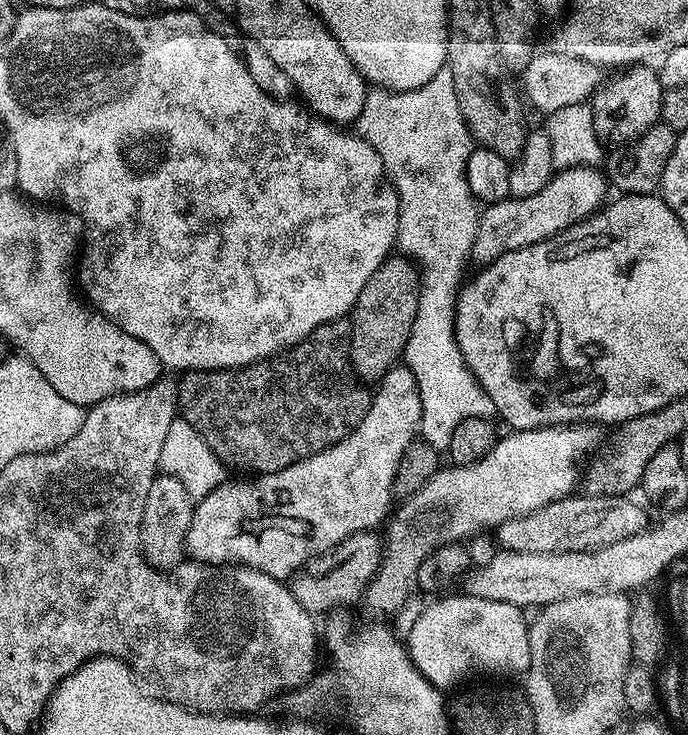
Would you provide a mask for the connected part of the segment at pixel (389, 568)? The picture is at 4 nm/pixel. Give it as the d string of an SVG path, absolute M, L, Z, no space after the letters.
M592 422L535 428L525 432L512 430L507 433L509 436L501 435L496 445L478 462L441 467L440 471L434 474L434 478L430 478L430 482L422 486L422 490L407 497L401 503L404 505L400 509L397 507L387 517L386 527L383 529L385 532L382 532L384 556L380 559L380 569L372 577L363 594L363 603L368 603L369 610L380 616L388 616L391 612L398 611L407 602L412 588L414 592L416 575L424 560L445 544L467 541L485 530L499 528L502 522L510 518L525 516L550 502L560 500L563 496L573 495L577 491L586 458L591 457L601 447L599 431L601 432L601 429Z

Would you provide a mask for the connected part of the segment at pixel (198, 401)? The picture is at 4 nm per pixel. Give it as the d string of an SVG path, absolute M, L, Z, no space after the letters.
M351 319L331 320L314 329L305 340L245 368L185 372L176 386L179 415L200 431L206 446L229 469L245 468L248 474L277 472L302 458L333 448L362 422L372 404L373 393L365 389L360 377L352 371L351 337Z

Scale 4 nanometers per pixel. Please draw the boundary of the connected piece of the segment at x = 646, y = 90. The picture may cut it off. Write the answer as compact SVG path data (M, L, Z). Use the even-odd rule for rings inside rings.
M628 66L609 76L612 77L609 80L607 77L590 97L594 126L601 141L613 140L613 145L623 146L661 123L660 111L666 90L659 71L652 66Z

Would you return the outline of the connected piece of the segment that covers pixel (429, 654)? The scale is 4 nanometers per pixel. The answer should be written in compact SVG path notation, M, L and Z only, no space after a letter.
M444 594L416 616L406 636L408 657L436 688L449 690L467 676L520 676L530 666L530 620L525 609L467 594Z

